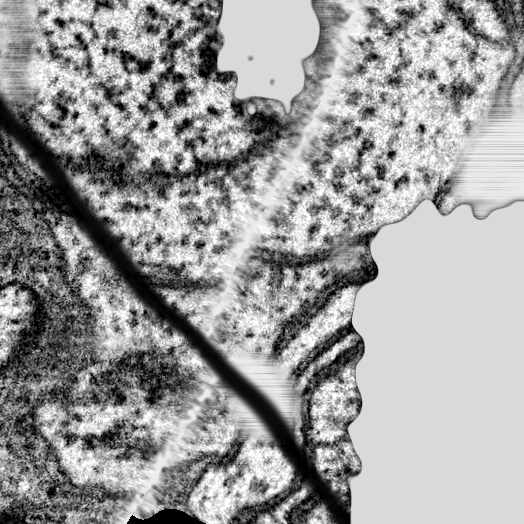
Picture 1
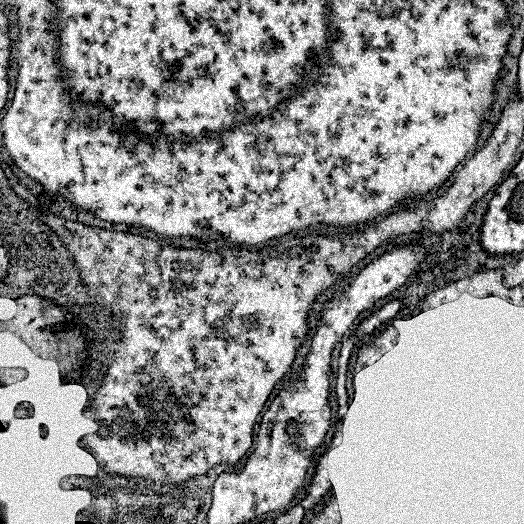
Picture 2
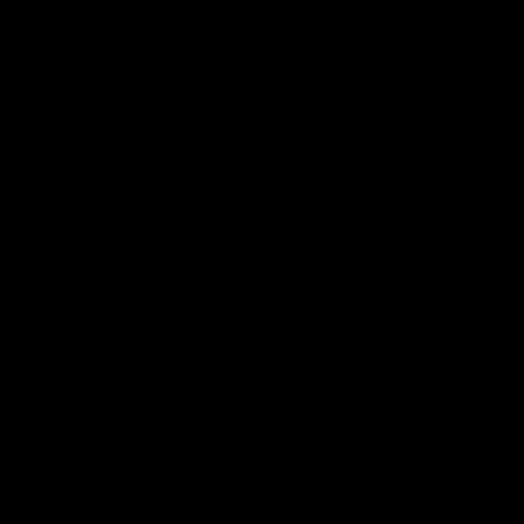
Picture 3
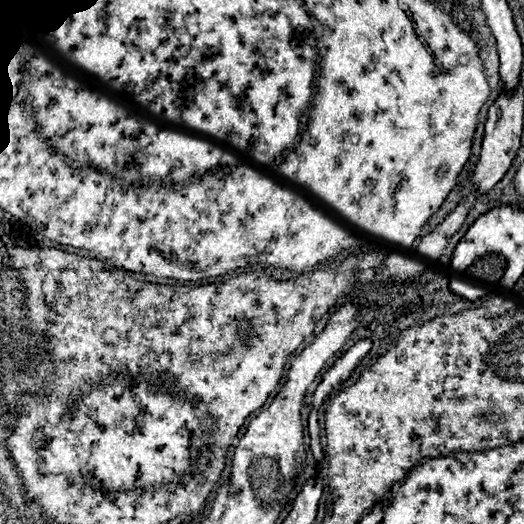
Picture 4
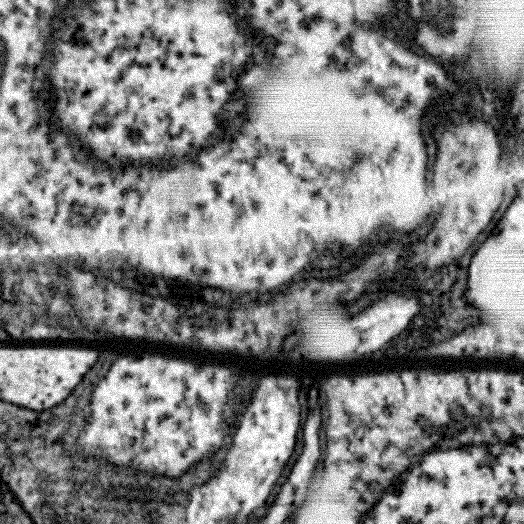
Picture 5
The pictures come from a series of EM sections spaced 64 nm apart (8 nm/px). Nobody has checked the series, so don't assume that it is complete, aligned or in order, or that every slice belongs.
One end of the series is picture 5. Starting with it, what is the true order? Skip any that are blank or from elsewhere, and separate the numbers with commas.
5, 2, 1, 4

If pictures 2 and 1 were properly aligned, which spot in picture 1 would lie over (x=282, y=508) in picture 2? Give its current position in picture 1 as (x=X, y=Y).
(x=267, y=498)

